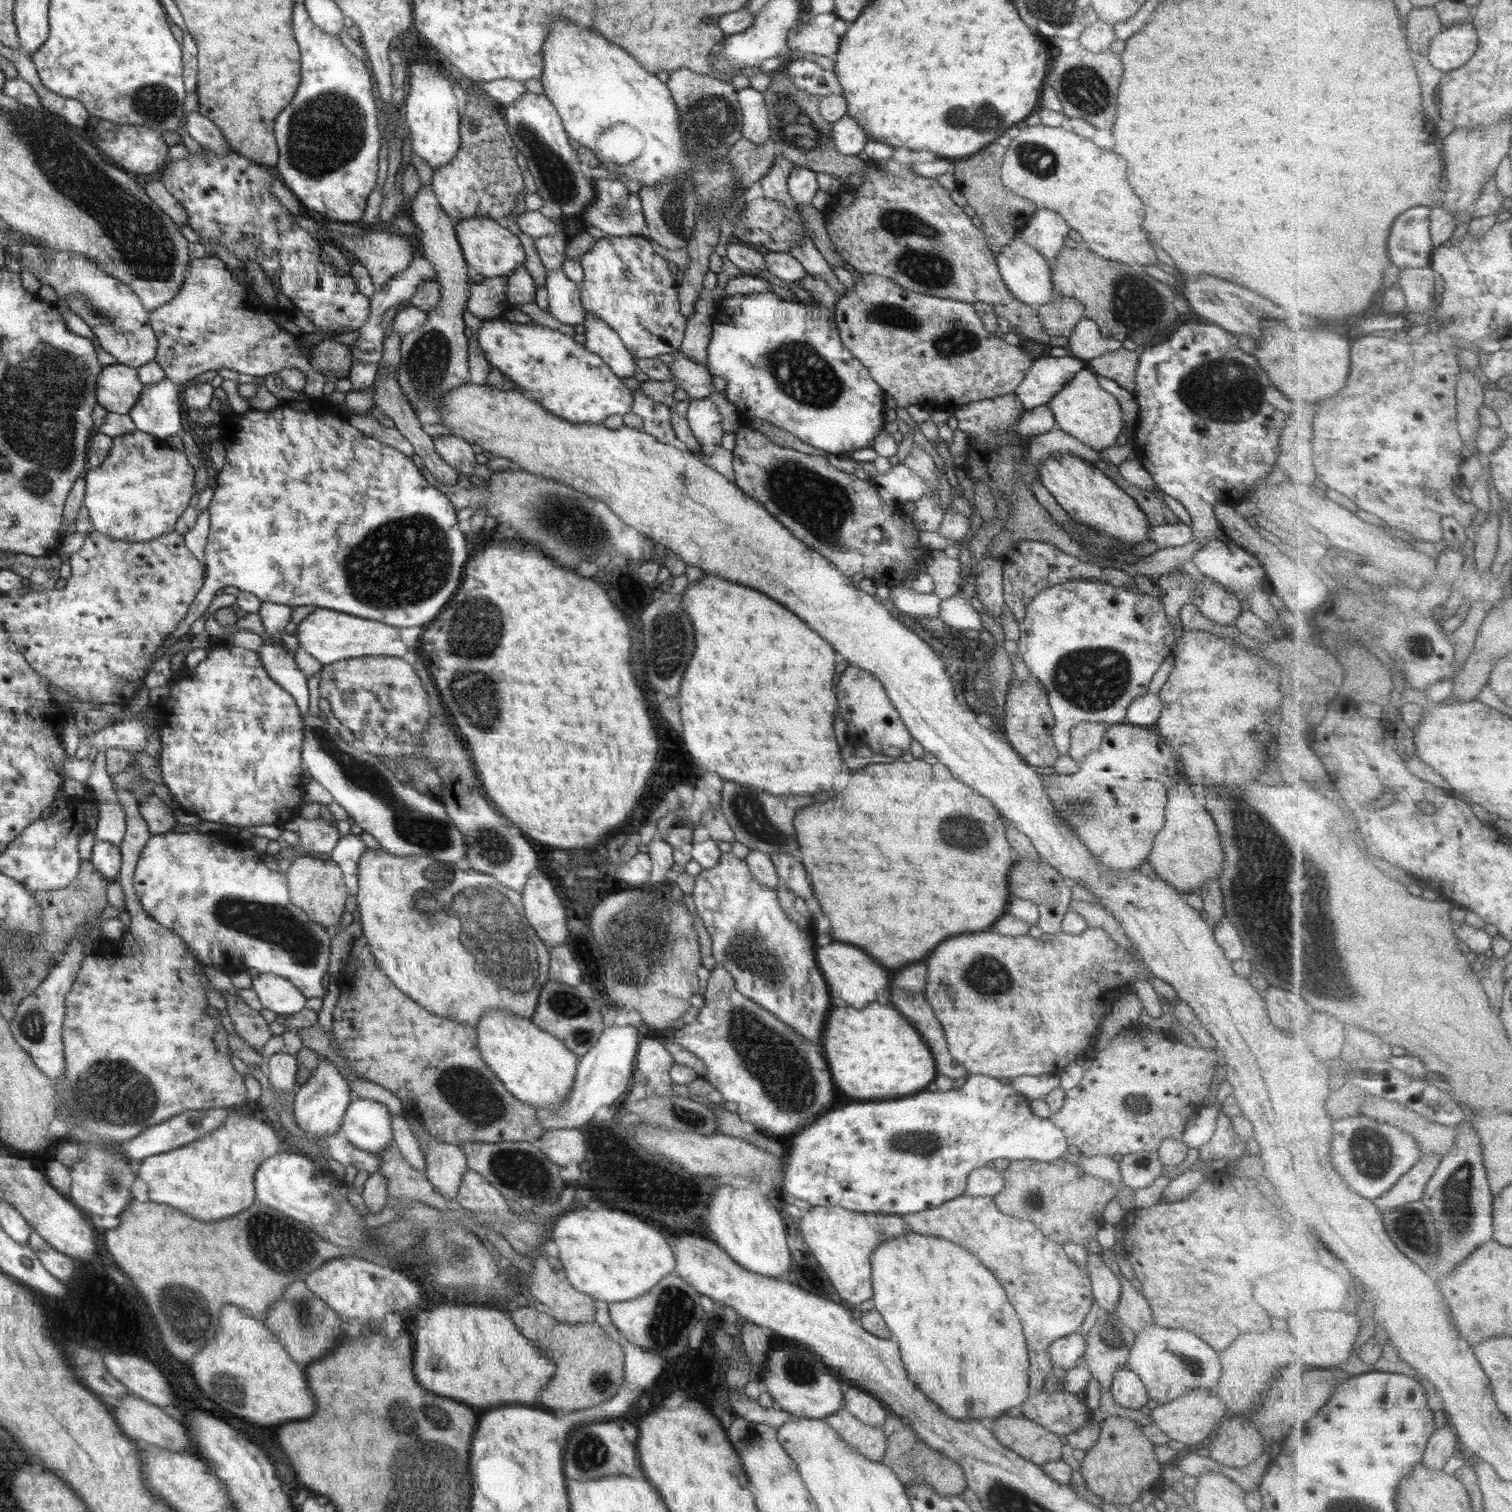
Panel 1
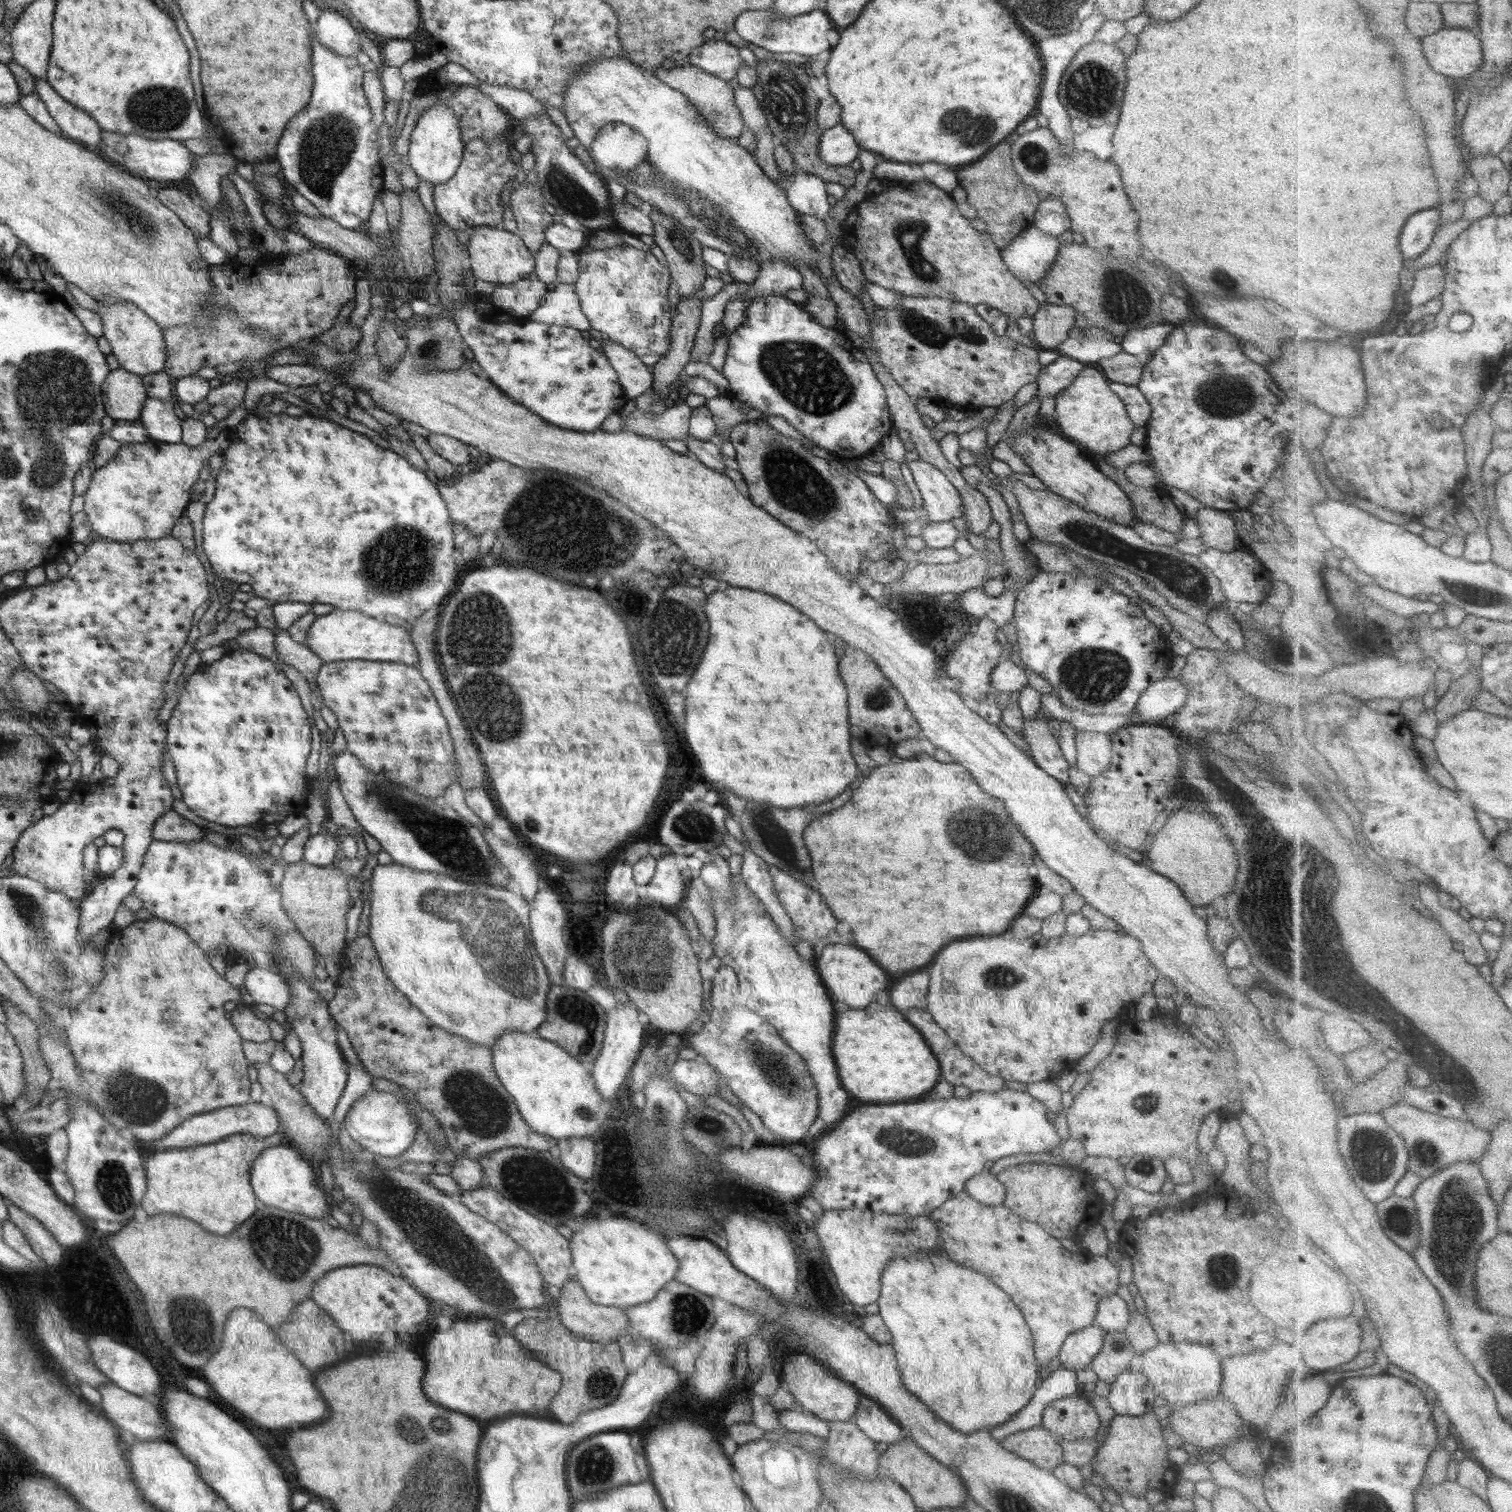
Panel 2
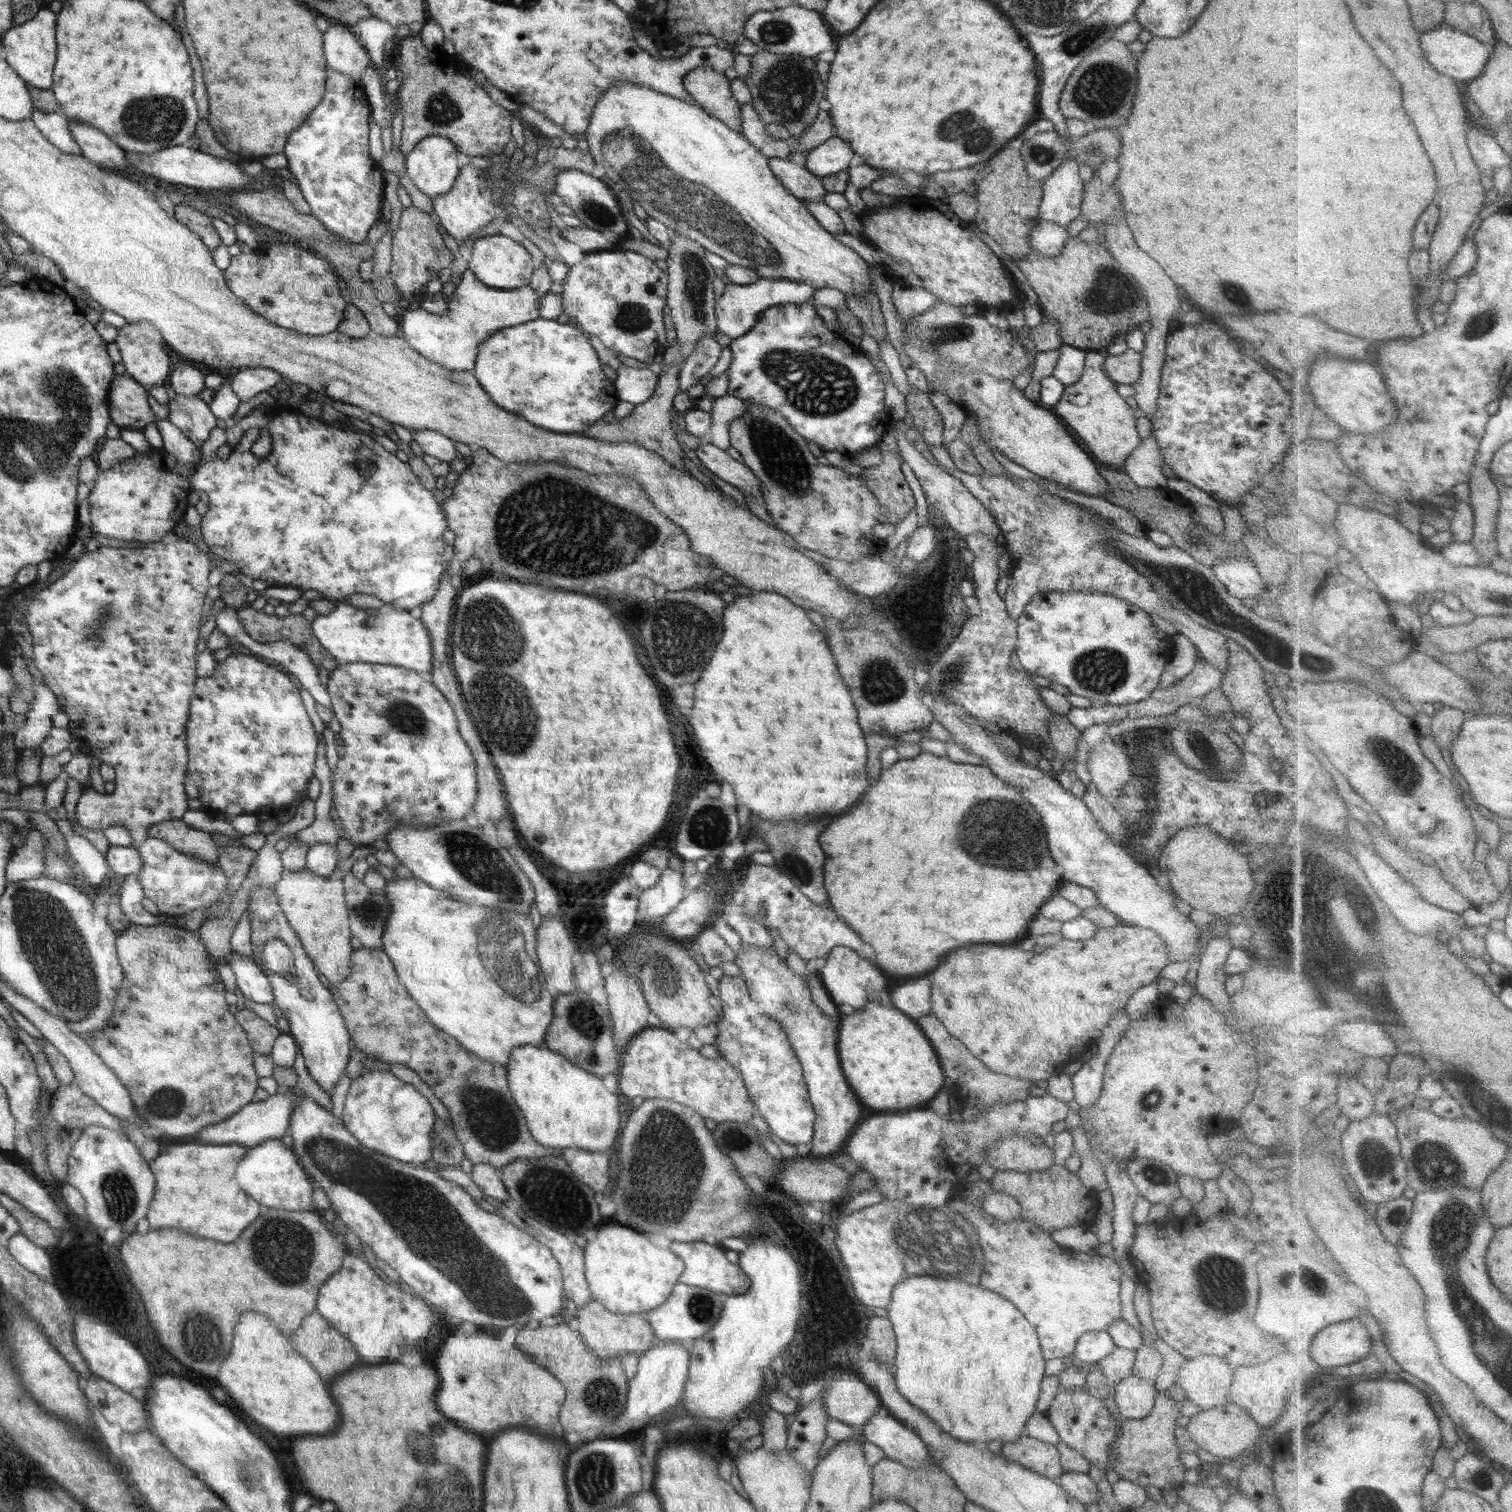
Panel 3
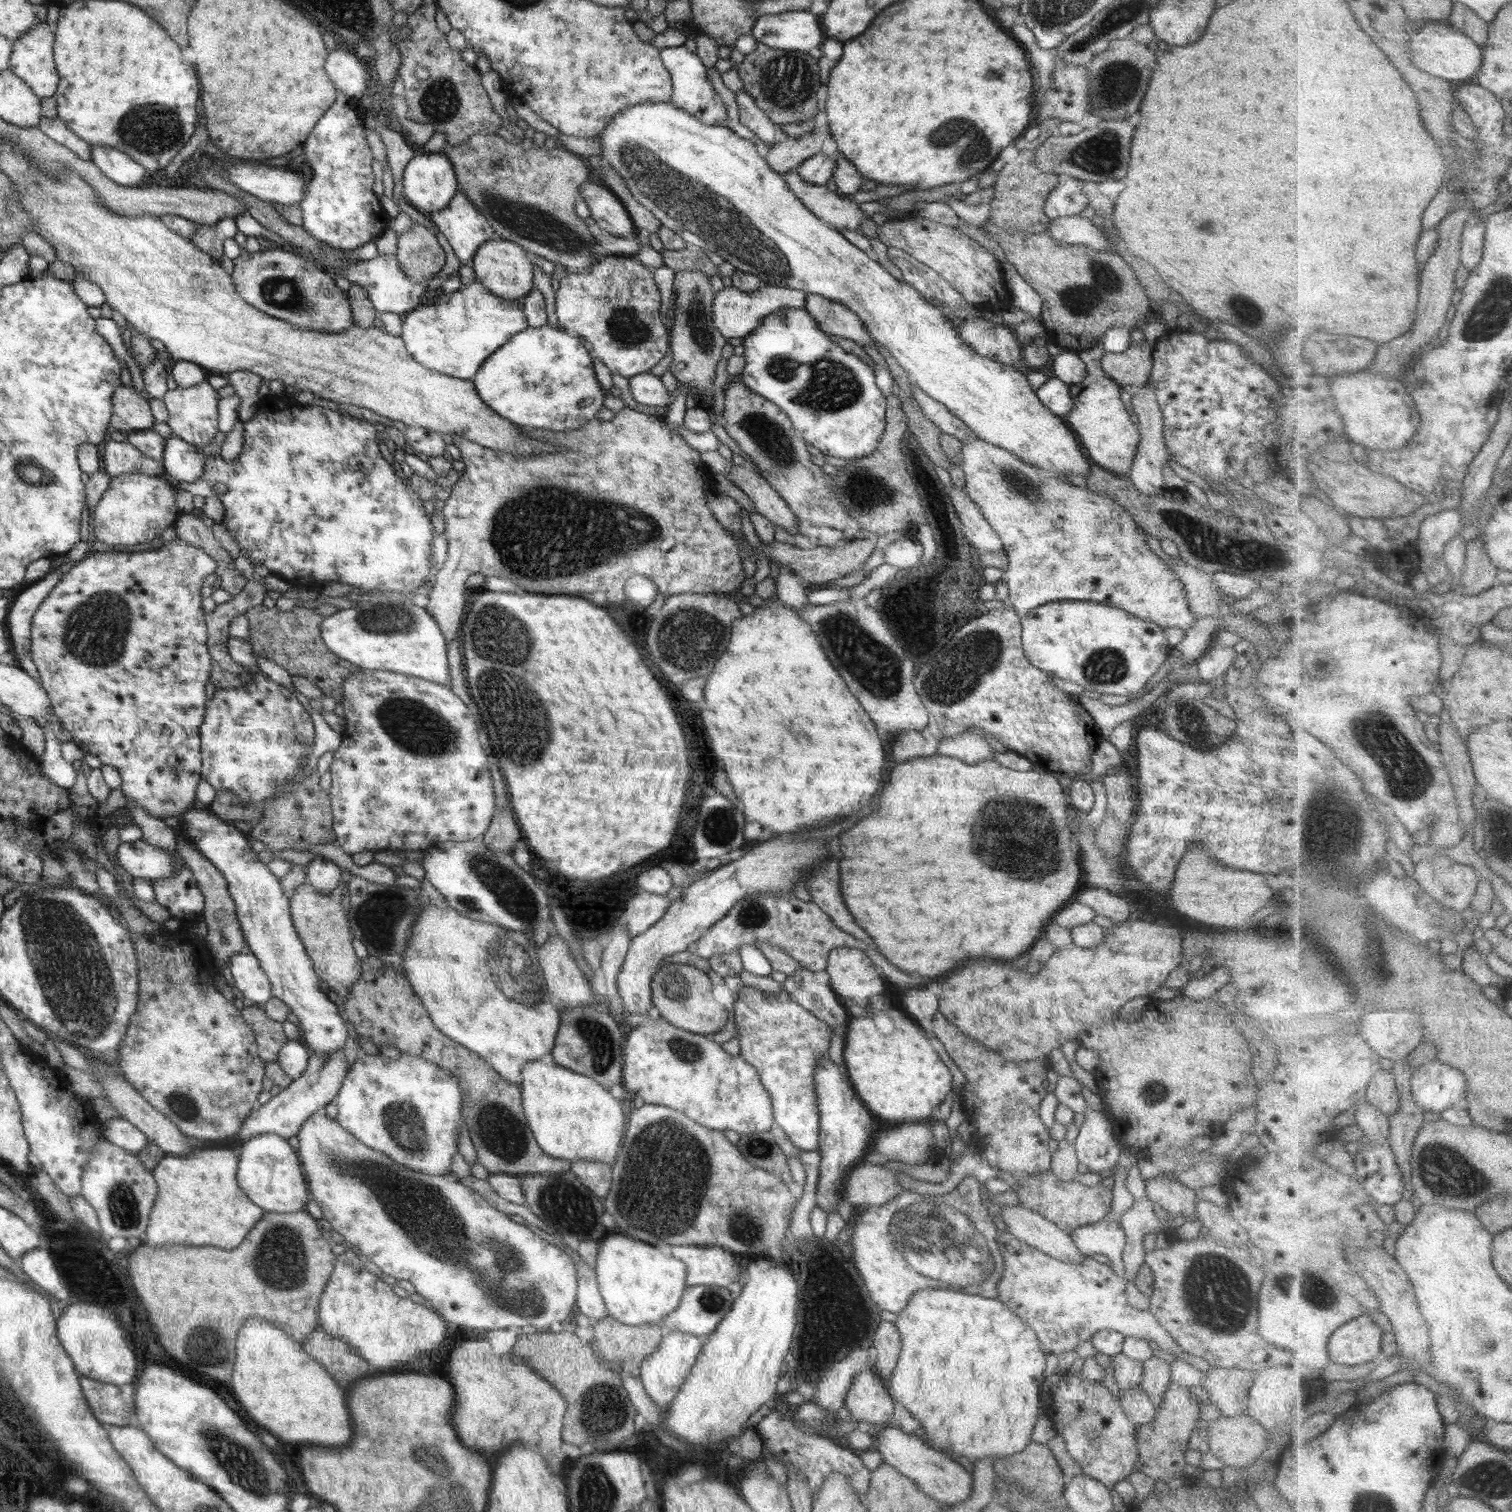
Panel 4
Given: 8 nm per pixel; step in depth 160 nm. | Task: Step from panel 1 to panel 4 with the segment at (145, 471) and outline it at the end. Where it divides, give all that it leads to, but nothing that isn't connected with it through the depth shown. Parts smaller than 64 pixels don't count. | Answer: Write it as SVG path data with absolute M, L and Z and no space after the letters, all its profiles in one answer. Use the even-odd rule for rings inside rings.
M138 473L110 477L108 489L93 510L92 526L95 537L92 540L109 545L134 546L159 538L160 532L172 526L176 518L179 518L174 490L176 488L164 480L163 476L146 476Z

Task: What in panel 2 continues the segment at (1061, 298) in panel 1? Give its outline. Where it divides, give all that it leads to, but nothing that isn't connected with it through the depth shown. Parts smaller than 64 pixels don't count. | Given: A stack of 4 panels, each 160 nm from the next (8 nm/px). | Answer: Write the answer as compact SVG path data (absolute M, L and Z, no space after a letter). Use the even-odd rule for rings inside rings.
M1044 304L1033 316L1032 340L1038 349L1056 350L1075 326L1076 311L1071 306Z

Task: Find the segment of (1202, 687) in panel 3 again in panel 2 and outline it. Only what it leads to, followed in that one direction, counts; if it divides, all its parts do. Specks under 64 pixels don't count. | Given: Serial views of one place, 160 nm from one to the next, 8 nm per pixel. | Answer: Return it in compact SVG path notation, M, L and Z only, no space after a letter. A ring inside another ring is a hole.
M1163 677L1151 684L1138 699L1132 714L1142 724L1159 724L1162 718L1168 718L1178 710L1187 699L1189 690L1179 679Z

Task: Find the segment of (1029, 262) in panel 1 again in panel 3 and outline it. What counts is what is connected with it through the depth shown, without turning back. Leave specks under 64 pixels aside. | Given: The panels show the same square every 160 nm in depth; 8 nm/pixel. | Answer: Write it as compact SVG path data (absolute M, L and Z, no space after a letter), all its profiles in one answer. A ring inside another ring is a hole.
M1039 221L1029 230L1029 245L1038 255L1046 257L1058 256L1066 241L1072 237L1068 234L1068 227Z

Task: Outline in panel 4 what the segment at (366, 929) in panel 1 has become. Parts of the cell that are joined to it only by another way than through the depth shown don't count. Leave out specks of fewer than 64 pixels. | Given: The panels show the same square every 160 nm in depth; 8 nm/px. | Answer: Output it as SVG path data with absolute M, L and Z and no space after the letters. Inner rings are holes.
M424 896L421 911L417 914L417 922L413 924L414 938L410 940L409 947L406 948L404 971L405 977L413 987L413 991L421 998L422 1005L429 1011L429 1016L433 1023L446 1036L452 1037L458 1044L465 1045L472 1052L478 1053L492 1068L498 1072L509 1083L521 1084L522 1065L533 1060L546 1059L550 1057L552 1047L555 1043L556 1033L561 1023L561 1011L554 998L549 997L545 986L545 975L542 974L540 964L537 962L537 946L530 940L530 937L524 932L512 932L510 929L498 926L497 924L482 922L481 920L472 920L465 913L458 912L457 909L450 907L440 907L430 904Z

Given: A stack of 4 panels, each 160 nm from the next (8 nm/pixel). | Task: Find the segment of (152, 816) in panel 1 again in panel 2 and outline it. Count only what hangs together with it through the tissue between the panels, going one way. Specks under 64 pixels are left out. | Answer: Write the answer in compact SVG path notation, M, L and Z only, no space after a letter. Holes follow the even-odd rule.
M169 810L157 820L153 836L161 841L186 842L200 840L202 831L200 826Z

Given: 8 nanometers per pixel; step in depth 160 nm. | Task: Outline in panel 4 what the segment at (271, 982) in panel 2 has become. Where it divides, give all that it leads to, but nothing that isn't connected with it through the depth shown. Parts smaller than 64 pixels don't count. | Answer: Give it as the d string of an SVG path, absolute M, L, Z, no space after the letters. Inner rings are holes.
M250 952L232 956L227 966L234 978L234 989L244 1003L263 1005L273 996L269 975L261 968L261 962Z

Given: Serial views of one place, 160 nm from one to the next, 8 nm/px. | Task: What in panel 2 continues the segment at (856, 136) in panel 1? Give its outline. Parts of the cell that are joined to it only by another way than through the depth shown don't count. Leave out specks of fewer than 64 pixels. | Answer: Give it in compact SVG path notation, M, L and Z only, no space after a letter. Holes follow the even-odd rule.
M841 123L822 130L819 142L819 155L825 163L834 166L852 165L857 160L861 146L855 136Z

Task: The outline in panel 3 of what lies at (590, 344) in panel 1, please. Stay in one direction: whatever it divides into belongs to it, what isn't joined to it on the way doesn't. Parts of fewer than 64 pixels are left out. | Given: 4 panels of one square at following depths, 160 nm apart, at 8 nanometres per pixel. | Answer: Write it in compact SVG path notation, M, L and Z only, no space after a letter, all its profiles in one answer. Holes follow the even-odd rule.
M623 363L617 370L617 378L613 385L619 400L630 404L642 404L649 399L658 384L659 377L654 367L634 368Z

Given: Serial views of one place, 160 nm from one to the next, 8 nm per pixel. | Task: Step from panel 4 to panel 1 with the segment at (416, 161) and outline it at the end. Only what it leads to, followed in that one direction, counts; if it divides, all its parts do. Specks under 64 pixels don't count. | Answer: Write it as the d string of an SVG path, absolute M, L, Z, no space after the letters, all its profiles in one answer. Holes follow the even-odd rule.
M416 59L409 66L409 90L402 107L406 111L406 120L411 130L412 150L433 168L444 167L452 163L461 146L461 134L458 134L458 100L452 88L452 82L440 68L432 68L432 64L422 64Z

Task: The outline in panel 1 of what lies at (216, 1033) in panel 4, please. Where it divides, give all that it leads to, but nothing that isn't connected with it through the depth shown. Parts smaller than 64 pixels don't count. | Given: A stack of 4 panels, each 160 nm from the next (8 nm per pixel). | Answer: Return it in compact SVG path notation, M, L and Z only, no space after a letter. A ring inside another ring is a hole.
M114 783L112 785L118 796L118 801L125 811L125 822L127 824L124 838L119 844L119 848L121 849L121 870L114 881L120 882L121 888L125 894L125 910L130 914L131 924L128 926L128 931L121 939L123 947L119 955L108 956L101 955L98 952L88 955L82 963L81 970L77 972L73 988L67 997L67 1010L65 1012L62 1034L65 1045L66 1076L54 1083L56 1087L57 1102L61 1104L61 1106L67 1108L69 1118L77 1124L77 1128L82 1128L84 1133L97 1136L97 1138L102 1140L113 1140L115 1143L121 1144L124 1141L140 1135L145 1128L164 1123L168 1119L172 1119L173 1116L180 1115L181 1112L184 1111L203 1111L213 1108L233 1108L234 1106L240 1106L240 1104L246 1102L246 1098L249 1098L249 1091L245 1076L239 1074L232 1066L232 1063L230 1063L229 1056L230 1054L233 1055L233 1053L229 1040L226 1040L226 1030L224 1030L224 1026L222 1026L220 1022L220 1017L219 1020L214 1020L214 1018L210 1018L210 1016L205 1013L205 1009L210 1006L208 992L216 991L220 993L220 996L226 996L226 993L230 993L230 996L238 996L236 993L238 989L233 988L232 990L226 991L215 990L212 981L209 980L205 972L206 966L203 966L201 962L198 961L197 954L190 949L190 946L186 945L186 942L182 941L182 938L178 937L178 934L174 933L169 928L164 928L164 926L155 922L152 916L148 916L148 914L144 912L144 908L142 908L133 887L133 878L138 858L140 858L142 849L146 846L152 834L149 831L147 822L139 813L139 804L132 796L131 792L124 790L124 788L118 788Z

